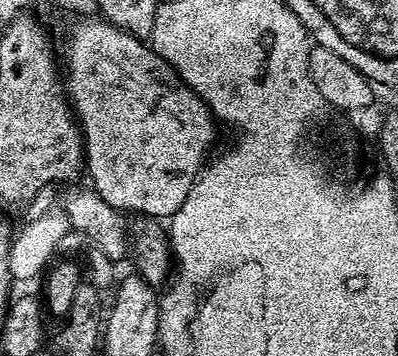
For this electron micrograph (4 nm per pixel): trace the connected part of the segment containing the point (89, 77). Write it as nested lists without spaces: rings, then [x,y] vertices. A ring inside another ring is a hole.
[[[82,18],[77,22],[79,24],[71,30],[70,37],[66,40],[64,84],[68,89],[68,99],[74,109],[74,115],[82,129],[84,168],[87,173],[90,171],[90,180],[94,183],[91,184],[93,191],[98,192],[100,198],[104,198],[104,202],[108,202],[108,206],[117,208],[123,214],[169,218],[174,215],[176,210],[180,210],[188,190],[194,184],[194,181],[197,180],[198,173],[202,171],[208,157],[211,155],[210,147],[214,144],[216,121],[210,113],[210,107],[174,73],[173,68],[164,62],[164,58],[157,56],[149,43],[137,40],[132,34],[128,34],[124,30],[106,23],[101,18]]]

